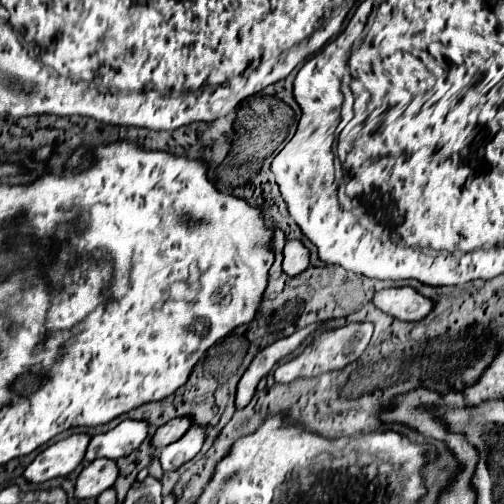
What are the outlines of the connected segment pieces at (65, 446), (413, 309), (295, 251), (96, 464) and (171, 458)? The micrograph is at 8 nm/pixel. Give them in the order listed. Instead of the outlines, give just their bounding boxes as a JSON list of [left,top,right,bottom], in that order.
[[24,432,92,482],[372,286,434,322],[284,240,308,276],[76,458,118,498],[160,426,206,470]]

